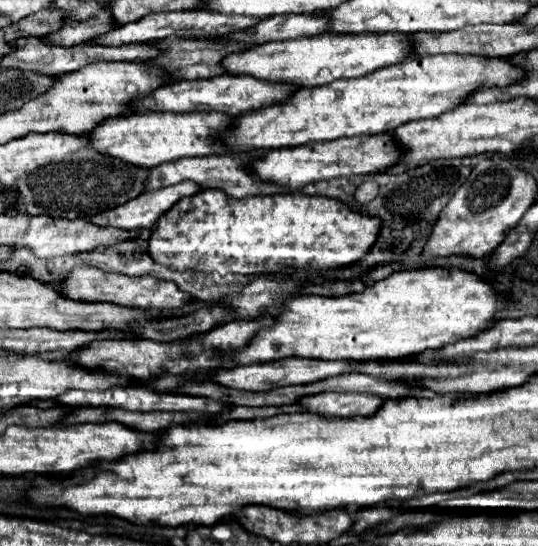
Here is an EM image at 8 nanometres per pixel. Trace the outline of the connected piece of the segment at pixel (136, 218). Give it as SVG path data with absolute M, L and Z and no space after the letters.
M181 181L171 187L163 187L157 191L145 191L137 199L109 209L103 215L93 217L95 225L111 225L119 229L149 229L157 223L157 219L169 211L179 199L193 197L203 191L193 181Z

